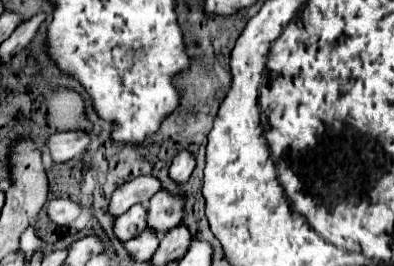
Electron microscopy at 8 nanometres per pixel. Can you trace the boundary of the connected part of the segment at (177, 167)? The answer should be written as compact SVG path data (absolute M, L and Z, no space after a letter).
M179 152L173 158L173 164L169 168L169 178L177 184L185 184L189 180L193 168L195 168L195 158L191 156L191 152Z

